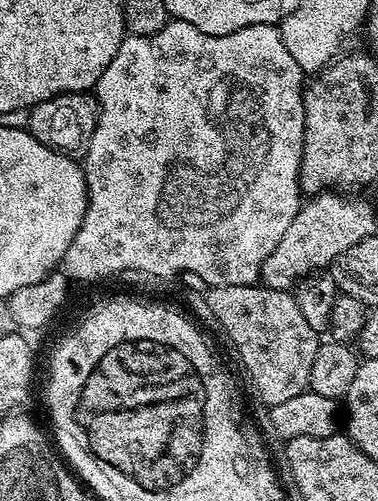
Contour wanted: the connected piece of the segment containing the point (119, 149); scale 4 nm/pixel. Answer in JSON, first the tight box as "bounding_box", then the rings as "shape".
{"bounding_box":[62,19,305,287],"shape":[[[171,19],[165,29],[152,35],[127,35],[93,88],[99,116],[91,138],[85,144],[87,160],[81,163],[87,177],[87,212],[81,221],[81,229],[77,229],[77,237],[73,237],[73,245],[65,249],[62,274],[74,282],[76,279],[79,283],[91,283],[94,279],[107,279],[122,271],[140,271],[159,279],[167,279],[170,275],[179,277],[184,271],[192,271],[207,287],[258,284],[265,257],[277,249],[277,241],[285,237],[285,229],[289,229],[301,206],[299,170],[305,137],[304,86],[305,72],[297,61],[293,61],[289,49],[285,49],[278,26],[269,23],[249,23],[228,35],[210,35],[201,33],[201,29],[183,19]]]}

